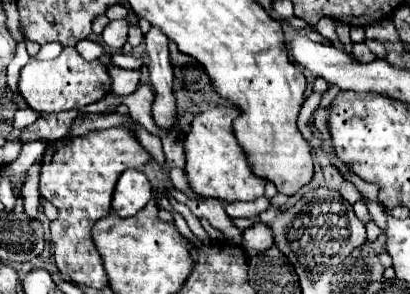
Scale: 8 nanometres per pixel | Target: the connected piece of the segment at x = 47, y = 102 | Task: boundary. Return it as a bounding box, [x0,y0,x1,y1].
[18,47,112,113]

